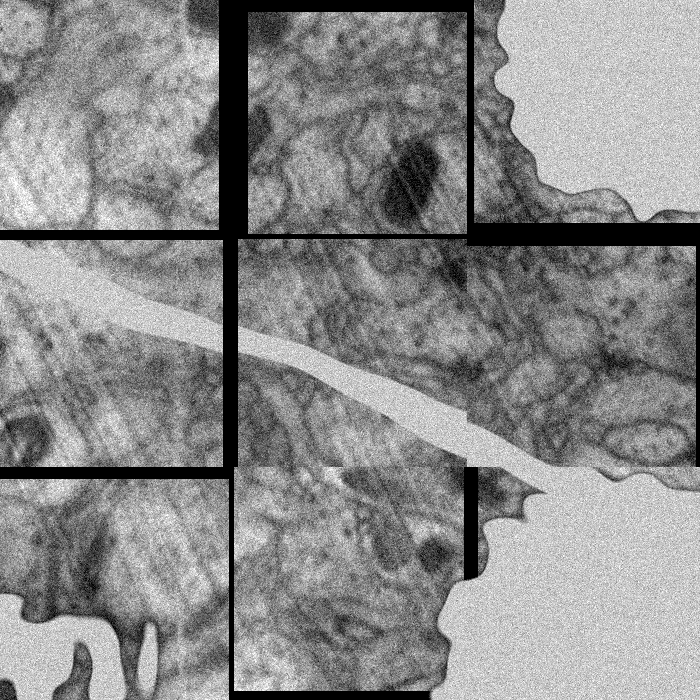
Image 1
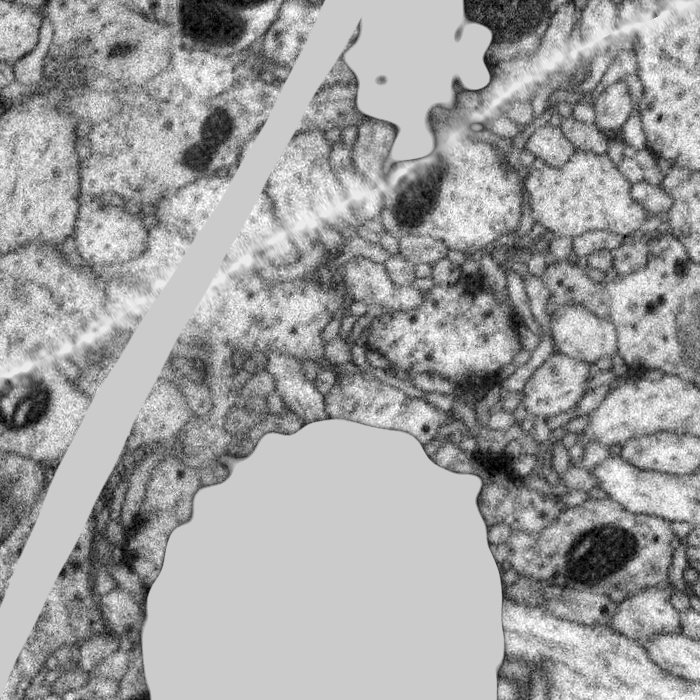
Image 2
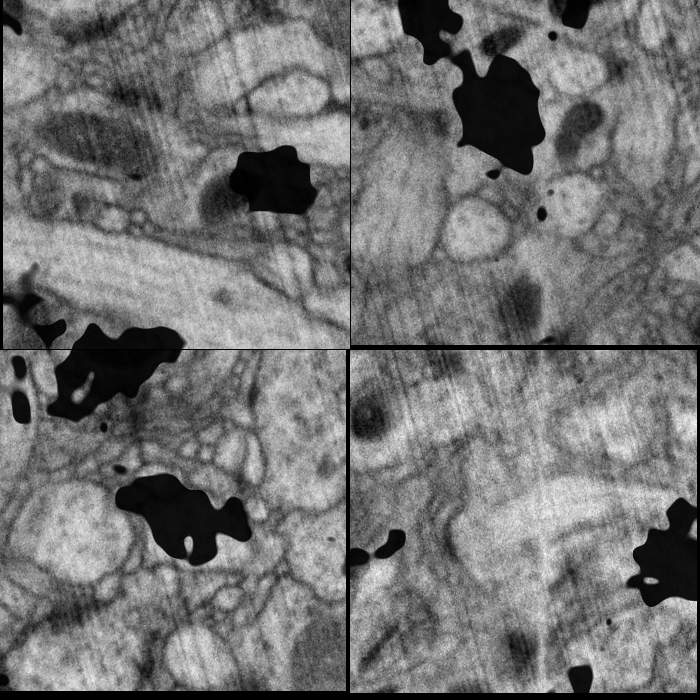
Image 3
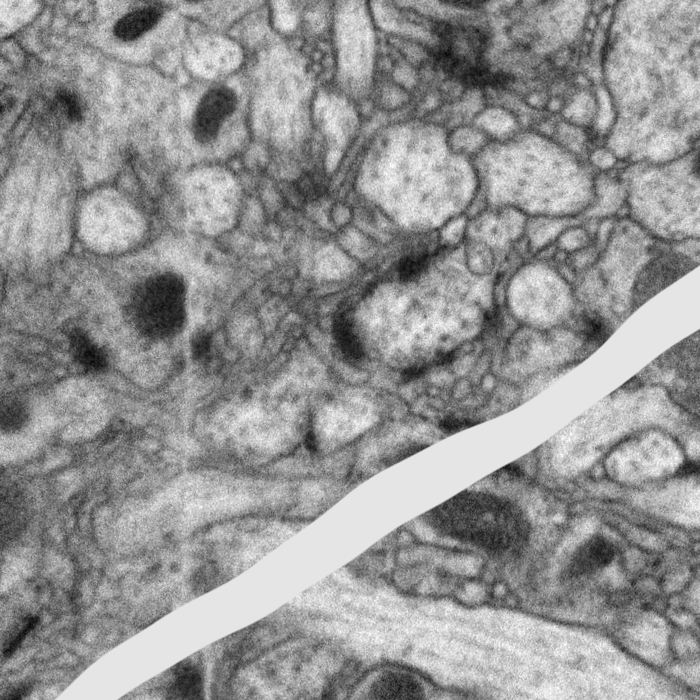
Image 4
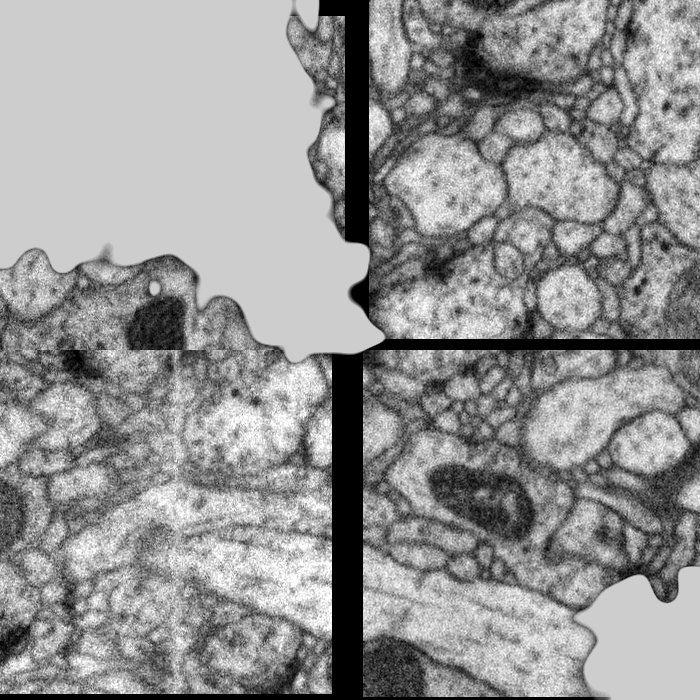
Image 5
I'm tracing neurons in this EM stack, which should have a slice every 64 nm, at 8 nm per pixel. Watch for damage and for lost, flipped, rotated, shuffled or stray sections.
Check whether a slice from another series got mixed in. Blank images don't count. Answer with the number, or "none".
none

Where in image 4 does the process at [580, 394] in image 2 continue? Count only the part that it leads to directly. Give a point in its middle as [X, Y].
[529, 352]

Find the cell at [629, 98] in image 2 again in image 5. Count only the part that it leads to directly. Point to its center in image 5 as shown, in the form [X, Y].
[607, 109]

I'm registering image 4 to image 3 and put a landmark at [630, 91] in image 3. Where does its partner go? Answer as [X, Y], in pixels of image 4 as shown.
[265, 76]

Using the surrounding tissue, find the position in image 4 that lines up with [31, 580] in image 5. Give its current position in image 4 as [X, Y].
[39, 571]

